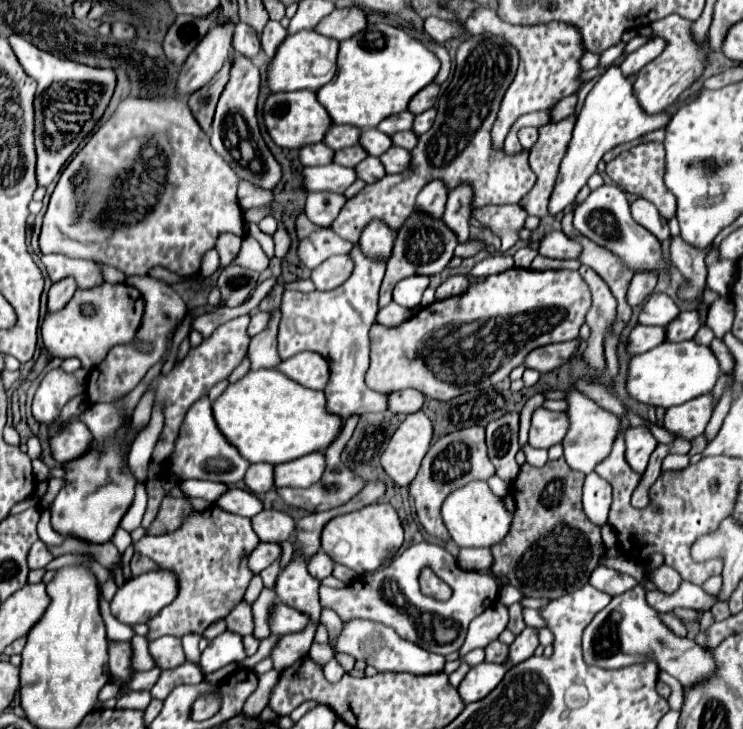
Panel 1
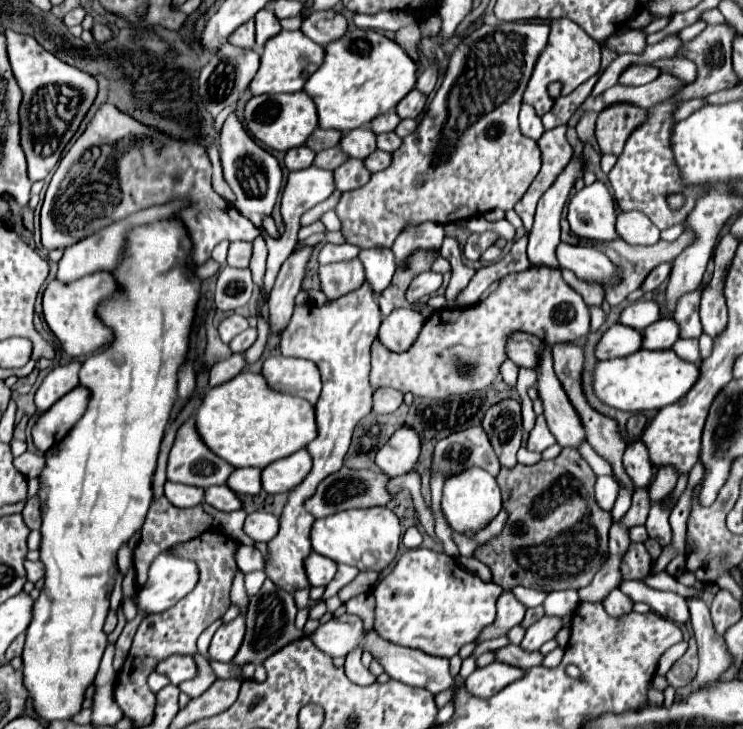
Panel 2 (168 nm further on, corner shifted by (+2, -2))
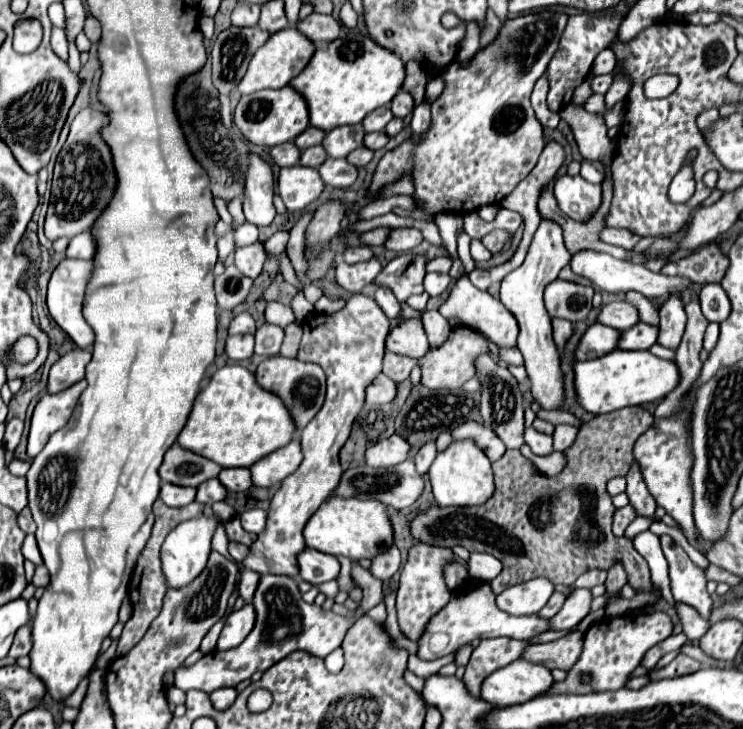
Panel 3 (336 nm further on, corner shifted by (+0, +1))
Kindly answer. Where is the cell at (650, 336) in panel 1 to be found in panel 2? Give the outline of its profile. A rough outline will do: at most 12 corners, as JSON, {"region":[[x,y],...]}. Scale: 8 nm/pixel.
{"region":[[614,324],[596,346],[598,360],[642,348],[642,332]]}

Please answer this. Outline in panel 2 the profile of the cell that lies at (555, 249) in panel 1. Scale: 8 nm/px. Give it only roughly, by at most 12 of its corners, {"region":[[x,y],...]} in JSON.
{"region":[[560,242],[560,268],[598,284],[614,284],[616,268],[596,246]]}

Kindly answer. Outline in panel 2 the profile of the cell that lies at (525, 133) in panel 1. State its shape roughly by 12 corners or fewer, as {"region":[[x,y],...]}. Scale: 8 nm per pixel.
{"region":[[532,106],[520,110],[520,132],[538,140],[544,132]]}

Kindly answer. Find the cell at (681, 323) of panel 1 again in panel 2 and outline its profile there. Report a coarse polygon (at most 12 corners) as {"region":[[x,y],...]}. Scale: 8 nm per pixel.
{"region":[[660,318],[644,330],[642,348],[668,350],[680,338],[674,318]]}

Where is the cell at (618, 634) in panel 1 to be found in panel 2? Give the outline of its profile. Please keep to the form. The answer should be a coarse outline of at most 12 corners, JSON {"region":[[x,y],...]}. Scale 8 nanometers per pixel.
{"region":[[614,588],[604,600],[612,618],[622,618],[634,608],[634,600]]}

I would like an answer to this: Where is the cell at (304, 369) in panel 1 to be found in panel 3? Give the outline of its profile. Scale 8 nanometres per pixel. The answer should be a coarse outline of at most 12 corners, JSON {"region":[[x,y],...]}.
{"region":[[282,355],[254,377],[278,395],[300,433],[324,405],[322,367]]}

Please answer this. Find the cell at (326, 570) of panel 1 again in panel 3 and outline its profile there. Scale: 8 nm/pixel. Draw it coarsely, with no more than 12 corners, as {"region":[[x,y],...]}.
{"region":[[316,549],[298,555],[302,581],[320,585],[340,573],[336,557]]}

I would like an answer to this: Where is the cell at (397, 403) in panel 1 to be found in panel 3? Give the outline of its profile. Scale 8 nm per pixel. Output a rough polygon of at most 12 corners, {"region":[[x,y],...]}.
{"region":[[380,373],[366,387],[366,403],[384,405],[396,397],[396,383]]}

